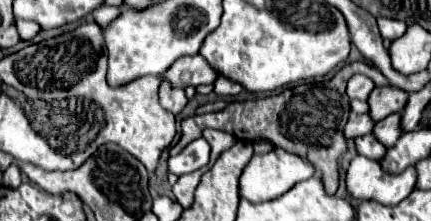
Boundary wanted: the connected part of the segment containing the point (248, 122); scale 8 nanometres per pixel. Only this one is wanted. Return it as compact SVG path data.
M353 62L341 68L331 80L305 82L305 84L287 88L277 96L231 102L227 108L219 112L185 118L181 122L181 138L175 146L169 148L169 154L170 156L177 155L191 140L199 138L205 128L219 128L219 130L231 132L233 136L245 136L247 140L267 138L277 148L285 148L301 158L309 158L313 166L323 172L325 190L333 194L339 188L339 162L337 160L341 154L347 152L347 138L343 136L343 128L351 116L351 106L349 106L349 96L345 88L347 88L347 80L359 72L370 77L378 86L390 85L375 66L369 66L367 62Z

